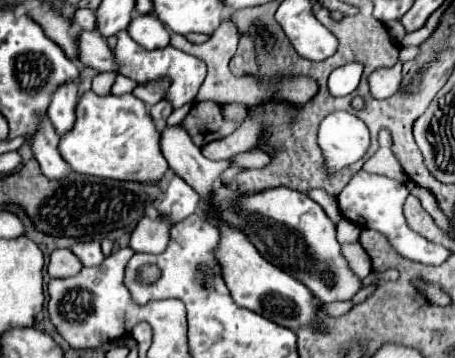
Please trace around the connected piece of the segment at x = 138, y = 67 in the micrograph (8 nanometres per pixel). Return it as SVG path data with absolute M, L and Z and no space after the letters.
M122 31L118 33L118 43L116 43L116 49L118 53L118 63L122 63L122 69L120 73L132 77L134 81L138 83L144 83L144 81L150 81L150 79L156 79L160 75L168 75L172 79L172 85L168 89L168 101L172 101L174 107L180 107L188 101L192 101L200 89L200 83L204 81L204 75L206 75L206 65L192 57L192 55L186 55L178 49L174 49L171 45L163 49L146 51L144 47L140 47L138 43L134 43L130 37L128 37L128 31Z

